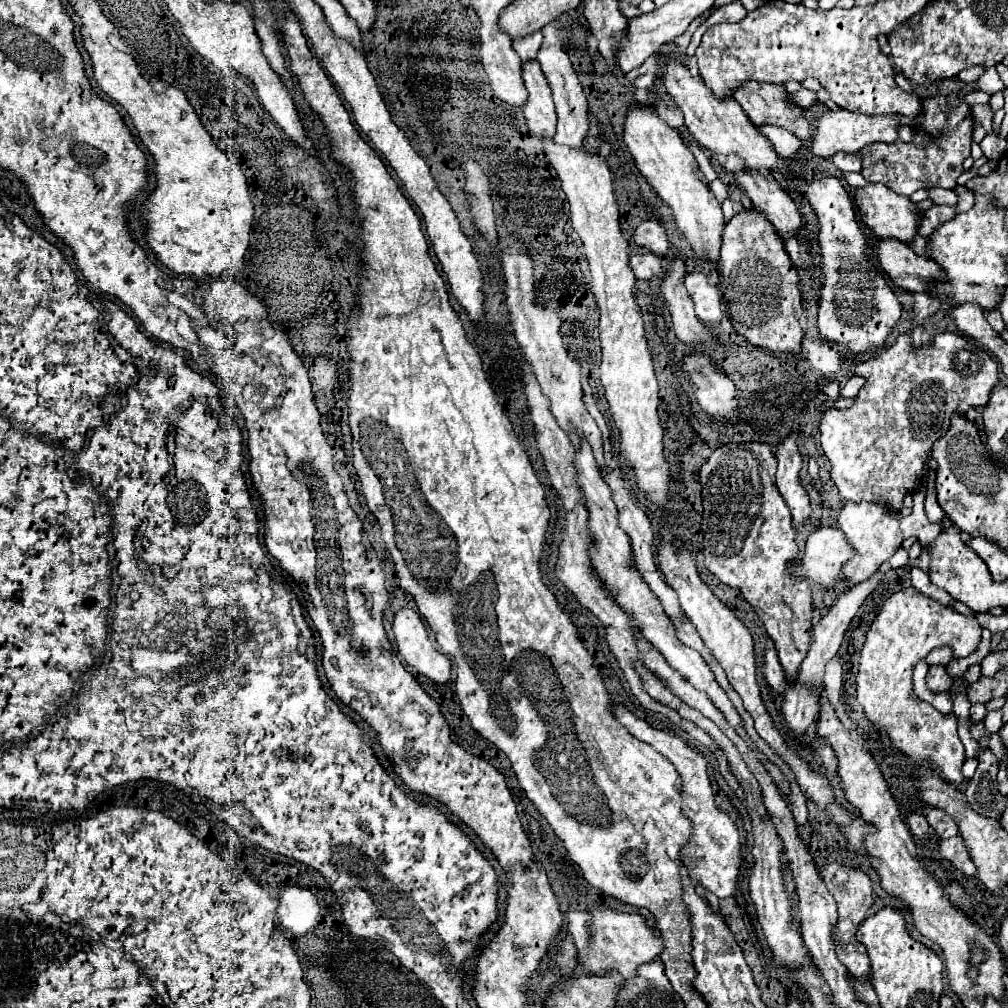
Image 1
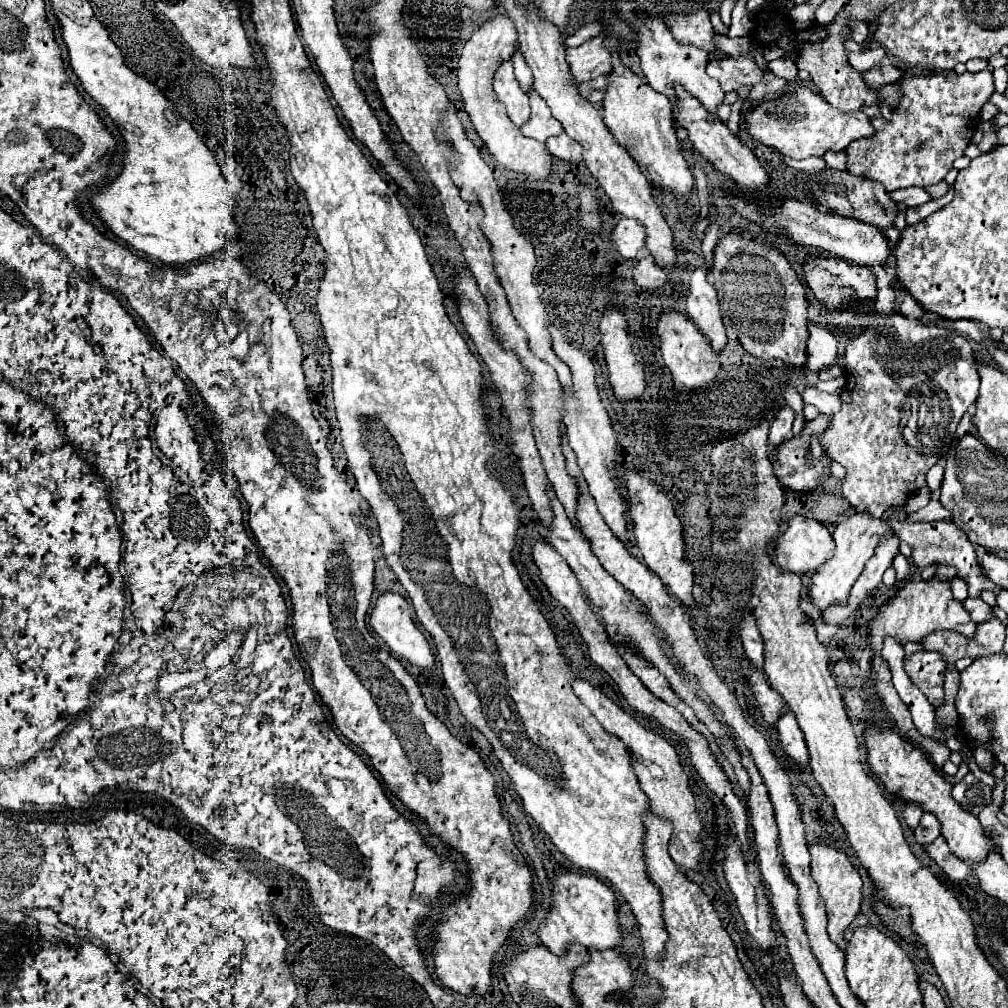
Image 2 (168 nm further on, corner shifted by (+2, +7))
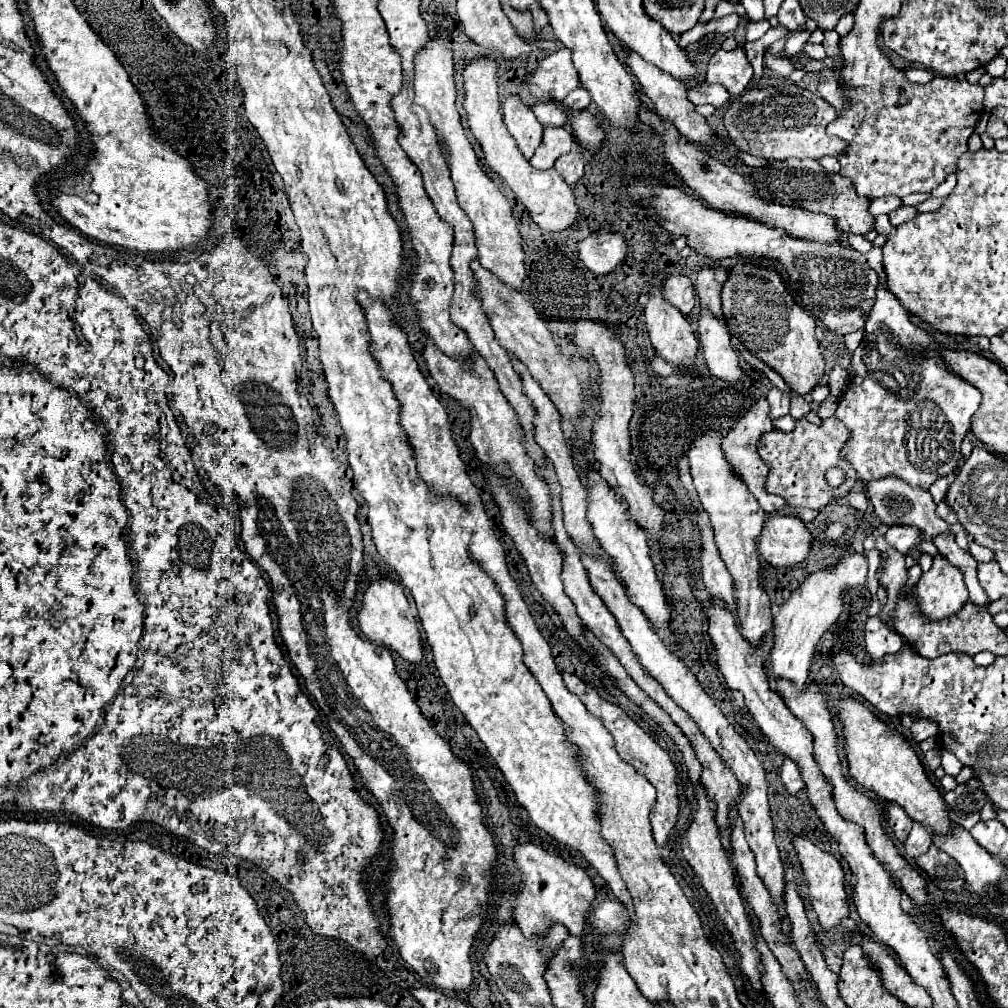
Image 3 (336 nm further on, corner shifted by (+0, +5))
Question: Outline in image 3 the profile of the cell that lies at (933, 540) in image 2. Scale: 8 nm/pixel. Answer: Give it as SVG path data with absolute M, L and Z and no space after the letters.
M880 478L880 480L872 480L864 486L864 492L870 500L870 504L874 506L874 512L876 516L880 518L880 522L888 524L888 526L894 526L894 524L904 524L904 526L916 526L920 528L920 538L924 542L934 542L936 536L940 534L950 534L950 526L938 518L934 514L934 500L932 496L928 494L928 490L922 490L922 488L912 488L908 486L904 480L898 480L898 478Z

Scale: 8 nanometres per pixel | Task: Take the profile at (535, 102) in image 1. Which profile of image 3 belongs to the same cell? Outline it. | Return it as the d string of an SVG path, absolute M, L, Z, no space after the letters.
M544 126L542 144L536 148L530 164L540 170L552 168L556 158L572 150L572 144L574 144L574 138L564 126Z

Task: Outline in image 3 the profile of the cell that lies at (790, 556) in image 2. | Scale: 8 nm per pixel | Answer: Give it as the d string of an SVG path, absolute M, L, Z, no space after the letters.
M776 516L764 524L760 554L776 568L796 566L812 552L812 534L796 516Z

